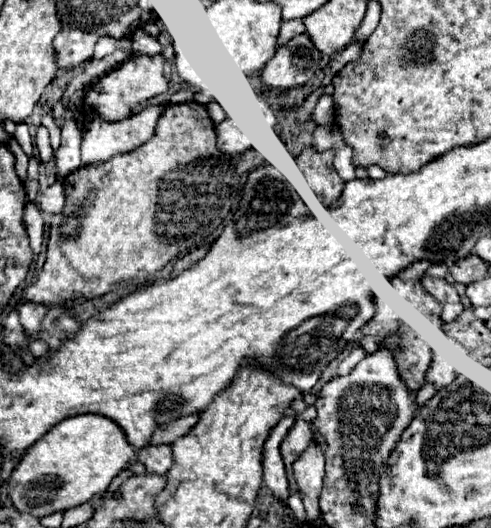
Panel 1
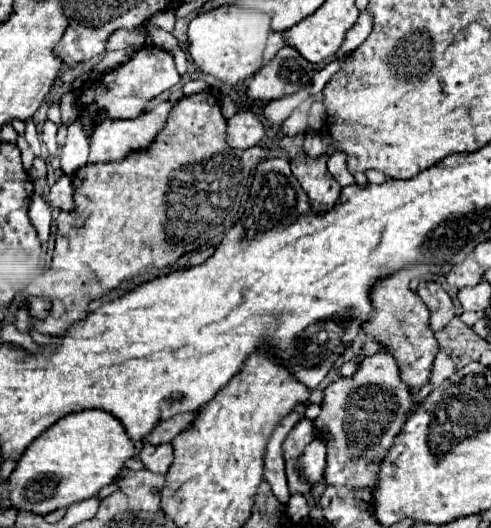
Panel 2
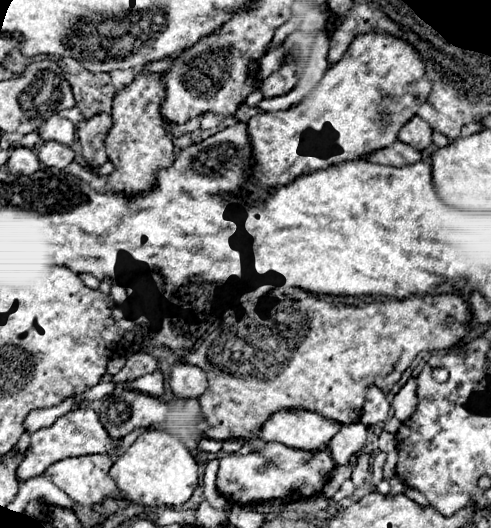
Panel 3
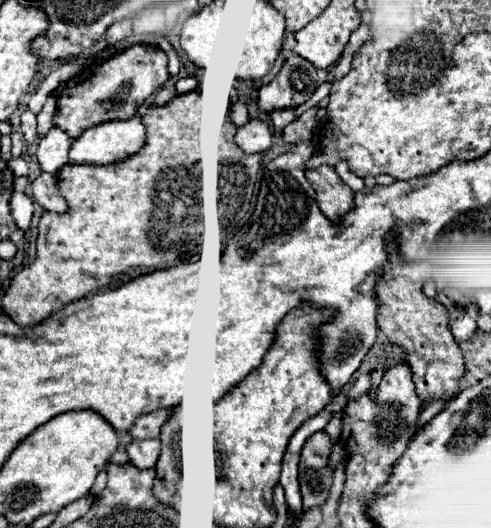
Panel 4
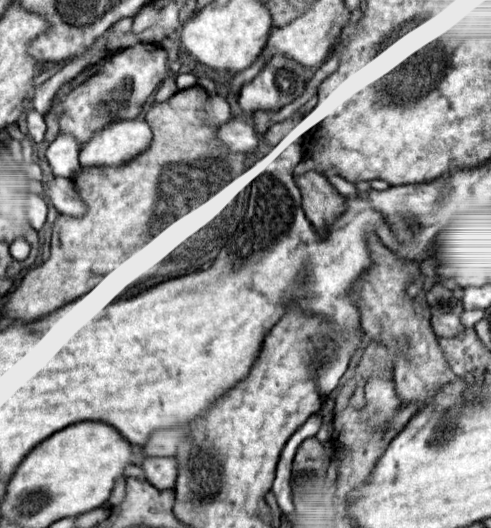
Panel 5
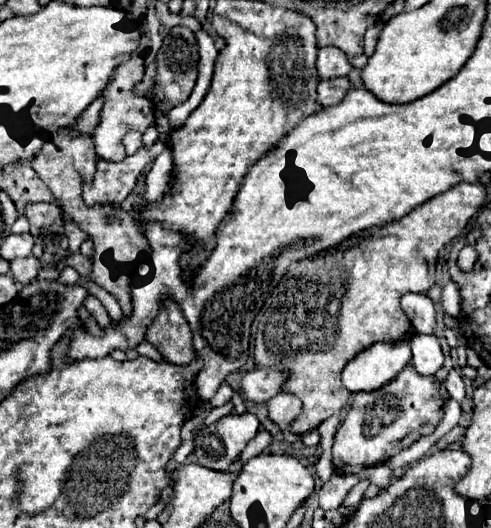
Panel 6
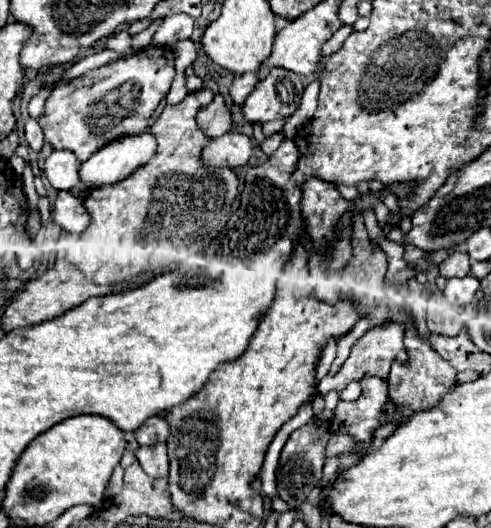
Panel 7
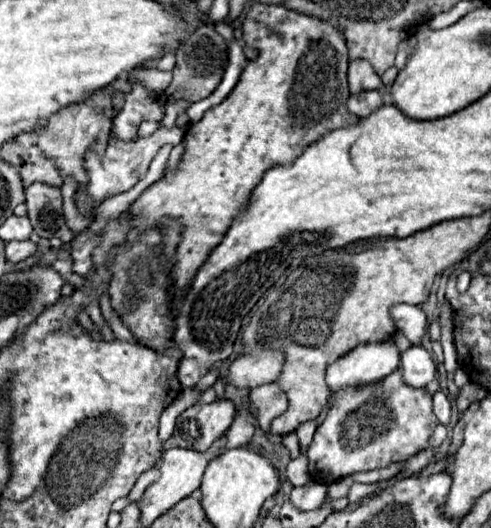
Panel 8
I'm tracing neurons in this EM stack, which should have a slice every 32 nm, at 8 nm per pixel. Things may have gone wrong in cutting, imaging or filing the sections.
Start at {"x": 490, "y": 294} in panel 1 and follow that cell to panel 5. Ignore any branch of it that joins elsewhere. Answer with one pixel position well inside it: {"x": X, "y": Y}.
{"x": 475, "y": 299}

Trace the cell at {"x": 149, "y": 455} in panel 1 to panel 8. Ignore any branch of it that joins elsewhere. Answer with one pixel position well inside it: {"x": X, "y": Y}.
{"x": 361, "y": 77}

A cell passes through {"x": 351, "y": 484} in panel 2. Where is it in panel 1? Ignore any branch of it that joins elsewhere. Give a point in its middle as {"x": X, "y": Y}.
{"x": 359, "y": 419}

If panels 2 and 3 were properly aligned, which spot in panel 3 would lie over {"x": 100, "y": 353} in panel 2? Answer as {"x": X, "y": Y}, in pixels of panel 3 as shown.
{"x": 416, "y": 252}

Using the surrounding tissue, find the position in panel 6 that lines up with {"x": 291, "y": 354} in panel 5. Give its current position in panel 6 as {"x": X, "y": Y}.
{"x": 205, "y": 189}

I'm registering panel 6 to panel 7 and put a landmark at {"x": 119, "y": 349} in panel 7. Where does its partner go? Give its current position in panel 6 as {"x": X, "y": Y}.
{"x": 372, "y": 167}

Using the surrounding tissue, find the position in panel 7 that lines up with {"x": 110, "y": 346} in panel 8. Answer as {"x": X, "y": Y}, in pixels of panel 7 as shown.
{"x": 362, "y": 179}

